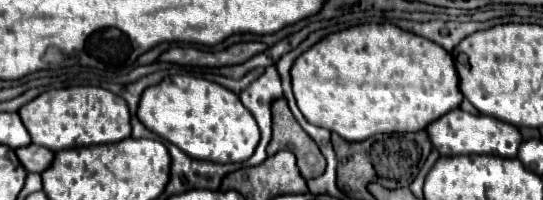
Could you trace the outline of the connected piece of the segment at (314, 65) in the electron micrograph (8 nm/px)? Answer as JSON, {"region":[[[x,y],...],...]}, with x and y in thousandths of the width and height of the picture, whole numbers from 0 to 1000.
{"region":[[[659,120],[597,180],[545,290],[538,330],[538,450],[567,610],[619,660],[645,710],[663,710],[689,670],[781,650],[821,560],[847,540],[855,500],[832,280],[814,230],[803,230],[803,210],[788,210],[726,120]]]}

